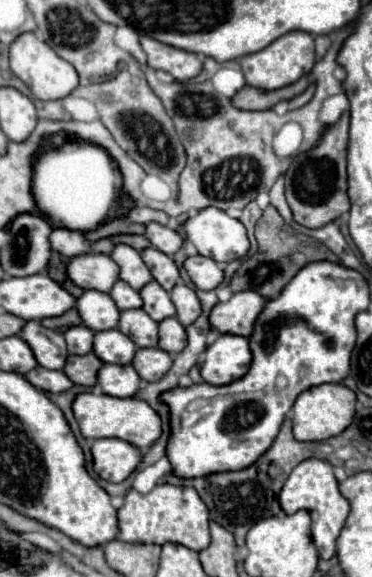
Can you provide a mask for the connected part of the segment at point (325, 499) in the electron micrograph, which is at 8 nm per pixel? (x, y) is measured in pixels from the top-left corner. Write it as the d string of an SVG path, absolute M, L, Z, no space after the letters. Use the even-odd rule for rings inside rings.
M310 458L298 464L292 474L288 476L280 496L280 506L286 514L294 514L298 510L308 510L312 516L312 540L320 552L320 558L330 560L336 554L336 538L346 522L346 516L350 512L348 500L338 490L338 480L334 478L334 468L326 460Z

